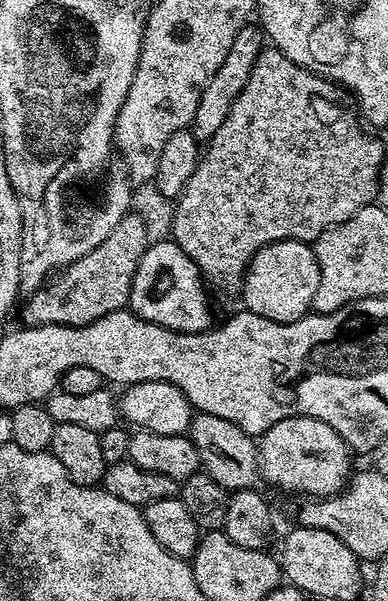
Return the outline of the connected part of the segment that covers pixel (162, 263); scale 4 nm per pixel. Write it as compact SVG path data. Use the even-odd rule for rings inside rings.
M170 238L152 242L137 261L129 293L129 309L137 318L181 333L201 333L212 326L208 288L199 267Z

